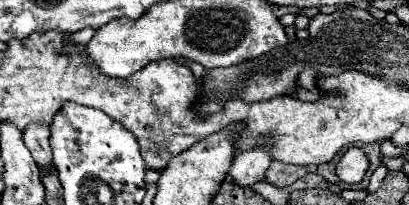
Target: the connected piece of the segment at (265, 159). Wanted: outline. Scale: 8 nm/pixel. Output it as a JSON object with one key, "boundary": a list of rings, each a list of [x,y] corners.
{"boundary":[[[262,146],[256,150],[248,150],[244,154],[238,154],[228,170],[228,176],[234,180],[240,188],[250,188],[256,182],[262,182],[266,178],[266,170],[270,166],[272,158],[270,152]]]}

